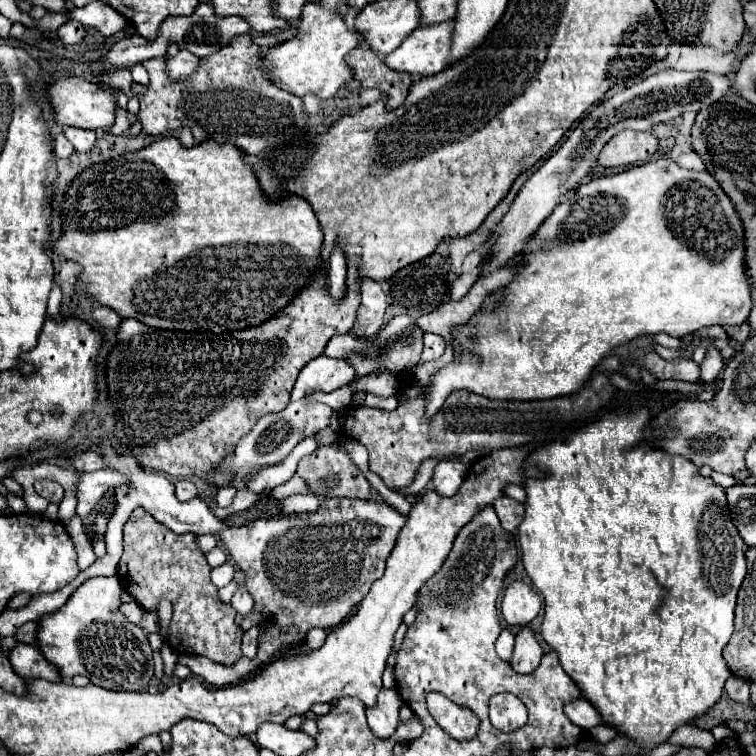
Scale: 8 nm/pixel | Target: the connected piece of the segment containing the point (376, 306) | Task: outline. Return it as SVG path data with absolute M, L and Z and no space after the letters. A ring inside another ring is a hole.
M358 277L358 285L360 285L360 307L352 333L358 337L370 337L378 333L380 327L384 325L384 311L388 303L378 281Z

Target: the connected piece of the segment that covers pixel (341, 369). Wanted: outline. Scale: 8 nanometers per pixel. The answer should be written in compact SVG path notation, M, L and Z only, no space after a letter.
M320 355L302 367L292 389L292 399L302 399L312 391L332 393L338 387L348 385L354 375L354 367L350 367L350 363L346 363L344 359L330 359L326 355Z

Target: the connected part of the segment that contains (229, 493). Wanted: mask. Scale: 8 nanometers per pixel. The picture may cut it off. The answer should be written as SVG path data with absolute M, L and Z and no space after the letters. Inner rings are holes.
M226 485L226 487L220 487L220 489L218 489L216 501L218 501L220 507L230 507L234 495L236 495L236 487L234 487L234 485Z

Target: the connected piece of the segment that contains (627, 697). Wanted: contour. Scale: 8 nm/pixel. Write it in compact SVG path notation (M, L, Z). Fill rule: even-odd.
M634 407L626 413L610 410L598 419L588 421L584 427L572 431L568 437L548 443L538 451L532 451L524 461L524 469L542 469L544 479L524 481L524 521L518 527L524 569L532 579L536 591L544 597L544 641L558 653L562 669L574 679L574 683L578 683L584 697L598 707L602 721L614 725L620 733L632 737L642 749L652 749L654 745L662 743L676 727L692 721L694 717L704 715L720 699L724 683L732 675L722 657L722 649L734 631L736 593L746 575L746 545L730 519L724 489L716 485L712 477L702 477L700 469L688 459L682 459L682 455L672 455L670 459L666 451L652 447L644 439L644 429L650 421L652 415L648 407Z

